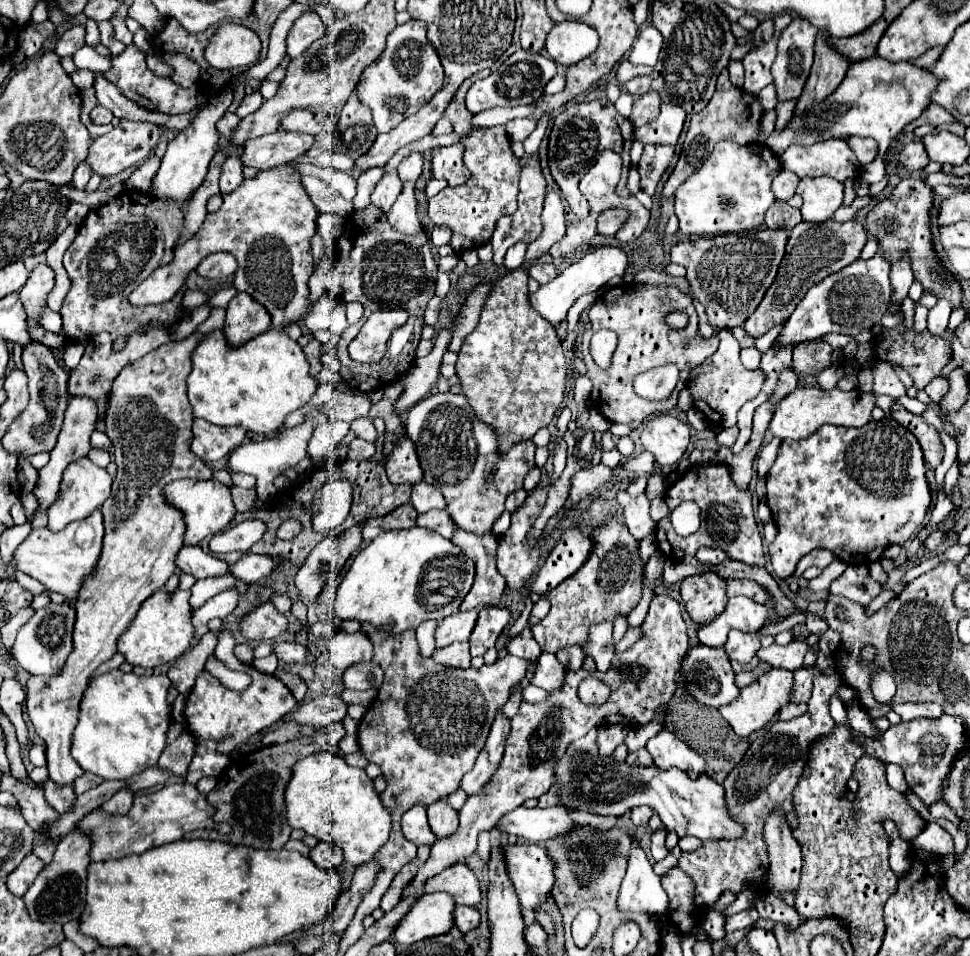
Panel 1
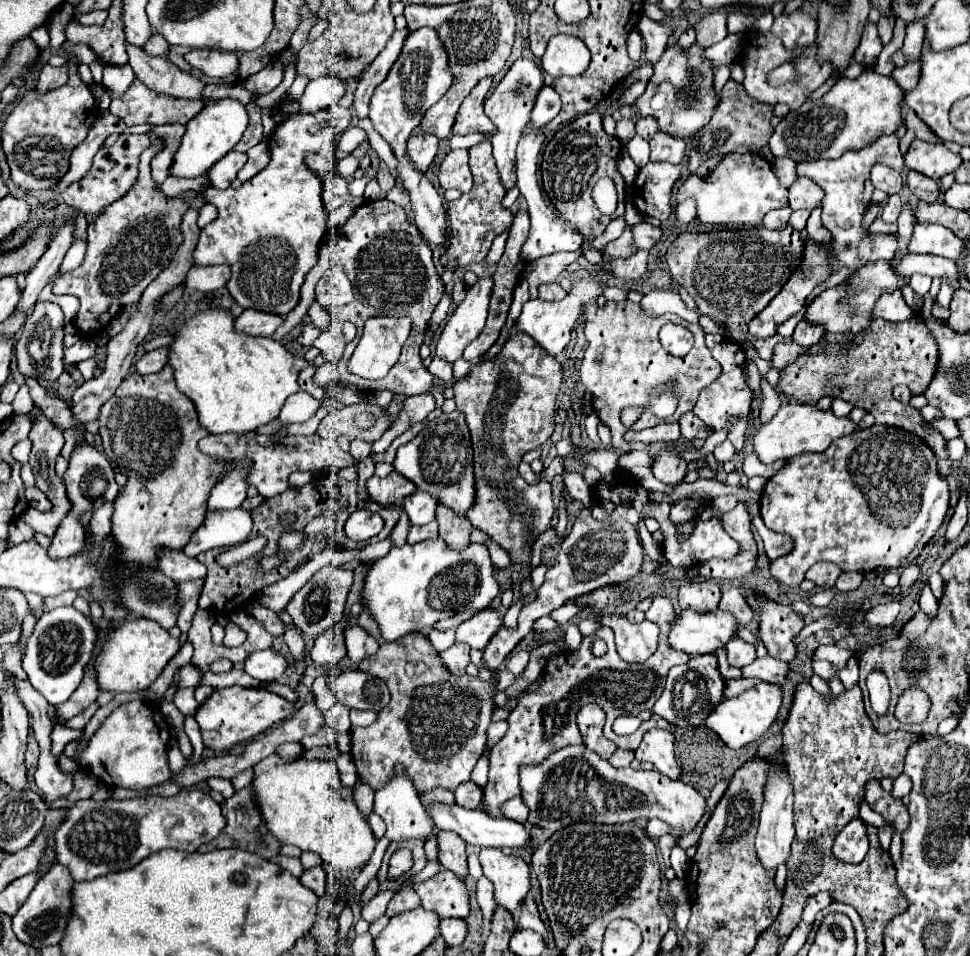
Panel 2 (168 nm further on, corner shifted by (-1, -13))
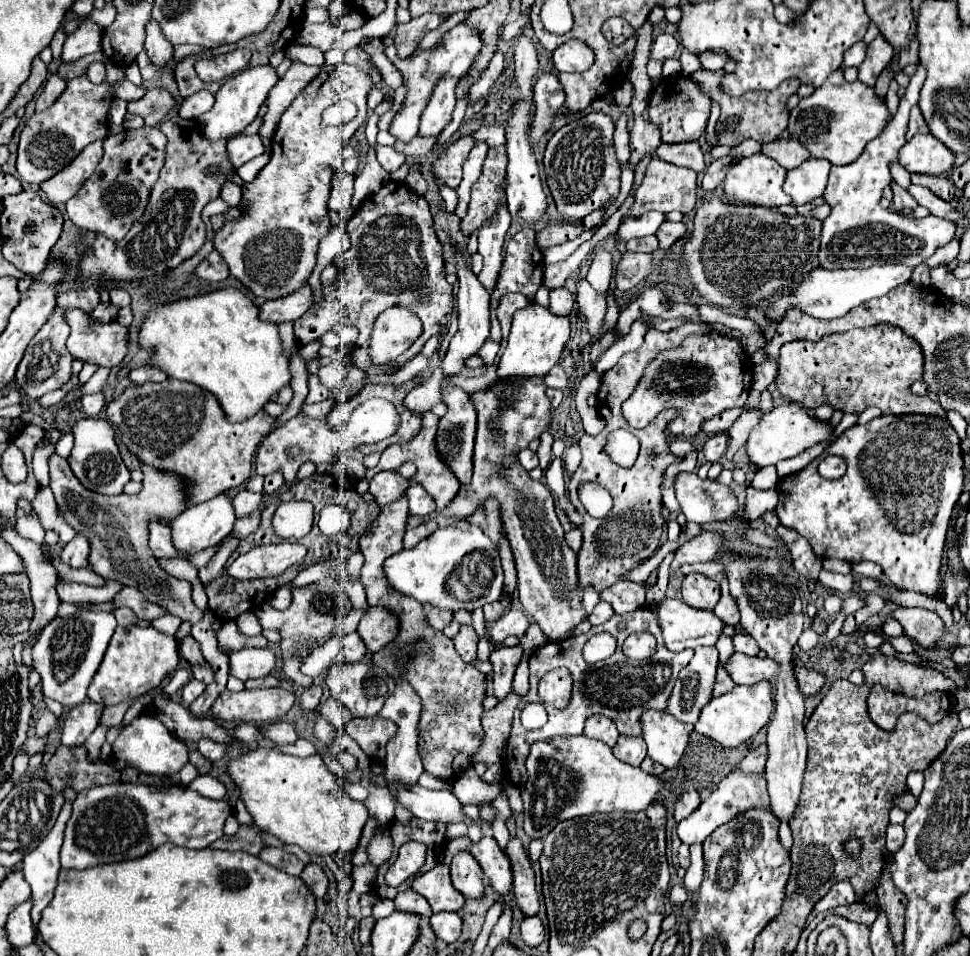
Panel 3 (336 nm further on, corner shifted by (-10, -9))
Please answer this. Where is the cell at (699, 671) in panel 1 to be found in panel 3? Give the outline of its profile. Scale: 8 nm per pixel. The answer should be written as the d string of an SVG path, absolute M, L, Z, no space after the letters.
M697 647L691 663L679 673L667 711L679 721L693 725L701 707L711 701L719 659L715 647Z

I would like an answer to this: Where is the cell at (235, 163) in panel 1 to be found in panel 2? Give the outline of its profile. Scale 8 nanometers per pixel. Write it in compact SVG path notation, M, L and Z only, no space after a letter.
M230 151L226 157L222 157L222 159L208 171L210 185L216 187L216 189L228 189L230 183L236 179L236 173L244 167L244 163L246 163L246 153Z

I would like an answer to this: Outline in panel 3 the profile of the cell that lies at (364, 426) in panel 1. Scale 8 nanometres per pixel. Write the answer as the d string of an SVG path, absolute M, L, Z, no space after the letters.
M423 413L423 427L421 427L421 431L419 431L419 435L417 437L413 437L409 443L403 444L394 444L389 446L383 455L381 455L381 459L379 459L379 463L373 467L373 469L367 469L367 473L365 473L365 479L367 481L371 481L371 477L375 477L375 473L379 473L379 471L388 471L388 470L397 470L403 463L412 462L415 463L417 468L415 474L415 481L419 483L419 485L423 485L425 487L425 491L435 499L435 503L437 503L437 509L441 511L443 507L447 507L449 503L451 503L451 499L457 495L457 491L459 491L459 481L457 481L457 477L451 473L451 469L447 469L447 465L443 463L443 459L439 457L439 451L435 449L435 433L437 433L437 423L439 423L439 417L435 417L433 413Z

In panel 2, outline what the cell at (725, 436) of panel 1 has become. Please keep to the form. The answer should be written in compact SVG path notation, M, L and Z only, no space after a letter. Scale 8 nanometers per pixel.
M726 439L722 445L718 445L718 447L714 449L714 457L716 457L718 463L730 461L734 455L736 455L736 449L734 449L734 445L732 445L728 439Z

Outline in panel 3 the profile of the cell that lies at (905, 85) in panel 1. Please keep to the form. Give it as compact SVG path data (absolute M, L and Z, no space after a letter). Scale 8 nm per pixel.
M837 69L813 95L801 99L799 105L791 109L789 133L797 137L813 157L823 157L831 165L849 165L863 153L865 145L883 131L887 115L885 101L879 99L871 87L861 81L847 83L843 71Z

